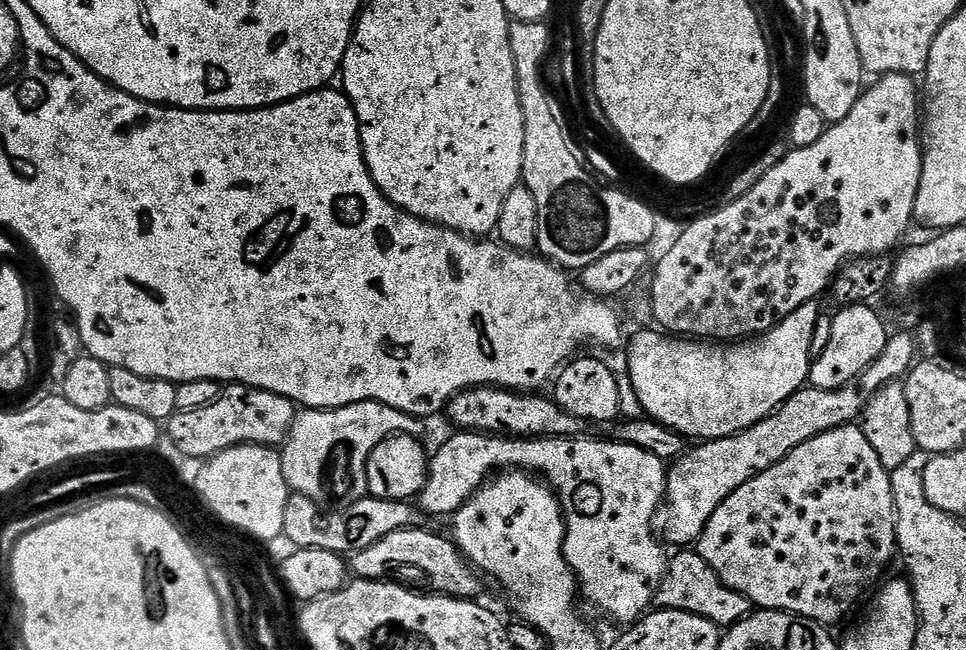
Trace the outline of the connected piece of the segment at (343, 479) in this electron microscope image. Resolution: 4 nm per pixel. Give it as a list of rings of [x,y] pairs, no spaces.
[[[358,402],[345,408],[313,408],[297,415],[288,439],[282,445],[282,474],[291,491],[328,506],[332,496],[341,505],[348,505],[368,496],[366,466],[374,446],[391,436],[423,437],[425,421],[407,416],[385,404]]]

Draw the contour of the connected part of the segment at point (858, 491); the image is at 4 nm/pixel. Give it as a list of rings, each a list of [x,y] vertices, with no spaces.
[[[855,423],[844,424],[840,428],[830,430],[826,434],[818,434],[818,438],[810,438],[810,442],[802,442],[802,446],[795,448],[782,462],[770,466],[765,472],[758,473],[754,478],[747,480],[734,494],[730,494],[720,503],[718,510],[706,522],[704,532],[698,541],[698,551],[704,561],[718,574],[718,578],[728,588],[751,600],[760,610],[774,612],[791,612],[794,615],[804,616],[825,626],[833,626],[839,620],[844,620],[852,612],[852,607],[868,592],[868,587],[884,572],[884,567],[891,562],[892,556],[897,555],[896,546],[896,507],[894,506],[894,490],[890,471],[882,464],[878,453],[870,446],[866,434]]]

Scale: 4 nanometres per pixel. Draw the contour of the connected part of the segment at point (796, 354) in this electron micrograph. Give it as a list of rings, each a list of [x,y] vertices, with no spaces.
[[[813,302],[798,306],[798,310],[794,310],[794,314],[790,314],[783,320],[781,324],[775,324],[771,330],[764,332],[761,336],[749,338],[743,342],[701,342],[696,338],[677,338],[672,334],[665,334],[663,331],[646,332],[650,330],[640,330],[636,337],[632,340],[632,346],[626,350],[628,357],[628,373],[634,382],[634,394],[638,394],[638,402],[642,402],[645,413],[651,419],[656,420],[659,424],[664,424],[667,428],[671,428],[674,432],[679,432],[685,438],[697,436],[697,441],[705,440],[721,440],[727,436],[736,436],[742,430],[746,430],[750,426],[754,426],[758,422],[762,422],[772,412],[777,412],[779,408],[791,398],[795,392],[799,392],[801,388],[808,384],[808,375],[812,369],[812,343],[814,342],[814,330],[822,323],[820,316],[819,303]]]

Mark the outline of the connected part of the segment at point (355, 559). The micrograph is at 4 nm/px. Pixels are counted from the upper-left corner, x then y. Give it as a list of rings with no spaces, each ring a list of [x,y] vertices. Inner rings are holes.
[[[427,527],[407,528],[394,534],[386,534],[374,546],[361,552],[353,552],[350,557],[350,572],[361,580],[388,580],[399,568],[413,568],[433,593],[453,596],[456,600],[471,600],[479,597],[480,580],[475,568],[464,559],[460,549],[447,535],[427,532]]]

